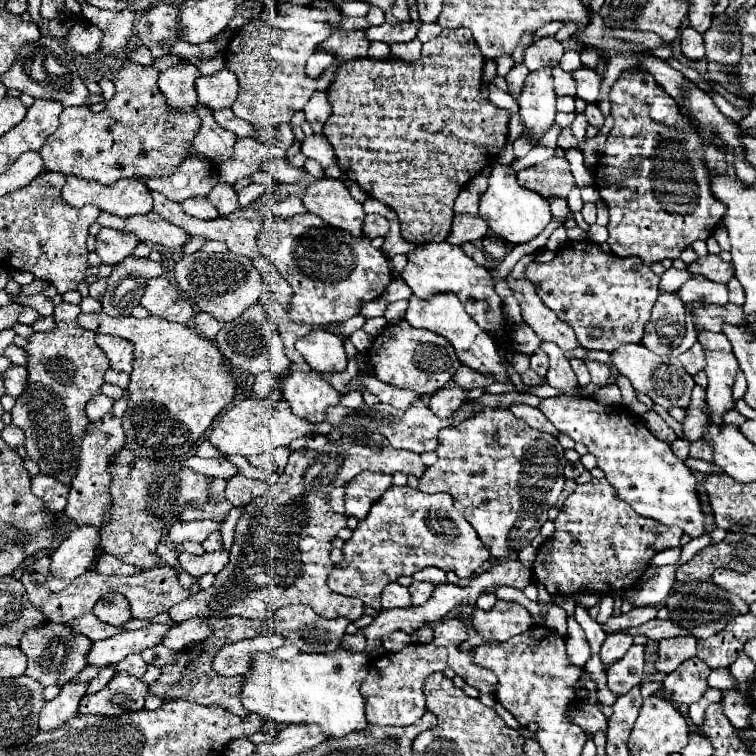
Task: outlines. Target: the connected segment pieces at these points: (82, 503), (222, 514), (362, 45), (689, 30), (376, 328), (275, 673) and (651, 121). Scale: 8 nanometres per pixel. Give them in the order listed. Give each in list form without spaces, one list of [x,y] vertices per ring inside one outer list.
[[[126,396],[122,400],[114,402],[114,408],[96,424],[90,424],[86,430],[86,436],[82,438],[80,446],[80,464],[78,464],[78,474],[72,480],[72,490],[68,496],[68,506],[66,514],[78,524],[92,524],[92,526],[102,526],[106,520],[110,496],[108,496],[108,484],[110,484],[110,456],[114,452],[120,452],[124,446],[124,432],[122,432],[122,414],[126,410]]]
[[[214,478],[212,488],[210,488],[210,502],[200,510],[186,508],[180,514],[180,520],[218,520],[218,522],[224,522],[224,518],[226,518],[226,514],[230,512],[230,506],[232,506],[224,498],[224,486],[226,486],[226,480]]]
[[[336,32],[326,40],[326,46],[344,58],[362,58],[368,52],[368,40],[364,32]]]
[[[686,26],[682,32],[682,54],[690,60],[704,58],[704,38],[692,26]]]
[[[378,316],[378,318],[370,318],[370,320],[366,320],[366,324],[362,326],[368,334],[372,334],[372,336],[376,336],[378,332],[382,332],[382,328],[388,324],[388,320],[384,318],[384,316]]]
[[[334,650],[328,654],[300,654],[294,660],[278,660],[274,654],[258,654],[242,686],[242,704],[276,724],[318,724],[330,736],[346,736],[368,726],[360,682],[368,672],[368,658],[358,652]]]
[[[638,68],[624,70],[610,90],[612,118],[614,128],[608,134],[604,150],[604,166],[598,166],[596,186],[602,200],[608,206],[608,244],[618,256],[638,256],[644,264],[662,262],[664,258],[678,258],[680,252],[692,246],[694,240],[706,240],[712,236],[714,228],[720,224],[726,206],[720,200],[714,200],[710,194],[710,172],[726,170],[726,156],[718,148],[706,148],[694,132],[692,120],[682,114],[676,100],[666,96],[664,88],[656,84],[650,74],[642,74]]]

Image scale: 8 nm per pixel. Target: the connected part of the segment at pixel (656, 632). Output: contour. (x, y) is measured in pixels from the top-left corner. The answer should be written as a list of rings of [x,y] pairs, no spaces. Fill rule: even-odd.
[[[658,618],[650,620],[650,622],[646,622],[646,624],[638,626],[638,628],[628,628],[628,630],[624,630],[624,632],[630,634],[630,636],[642,634],[642,636],[646,636],[648,640],[662,640],[662,638],[686,636],[686,634],[688,634],[688,632],[682,630],[678,624],[674,624],[672,620],[658,620]]]

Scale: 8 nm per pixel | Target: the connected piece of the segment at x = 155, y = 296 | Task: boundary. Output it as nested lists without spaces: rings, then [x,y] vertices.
[[[152,278],[140,300],[140,306],[154,316],[162,316],[180,324],[186,324],[194,316],[192,304],[182,298],[168,278]]]

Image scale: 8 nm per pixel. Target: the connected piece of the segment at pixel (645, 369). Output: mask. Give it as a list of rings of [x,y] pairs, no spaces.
[[[628,344],[628,346],[612,352],[612,362],[618,372],[622,372],[624,376],[630,378],[632,386],[638,392],[648,394],[664,410],[670,410],[674,406],[686,410],[690,406],[690,394],[696,384],[694,384],[694,378],[682,368],[682,364],[676,358],[658,356],[658,354],[650,352],[644,344]]]

